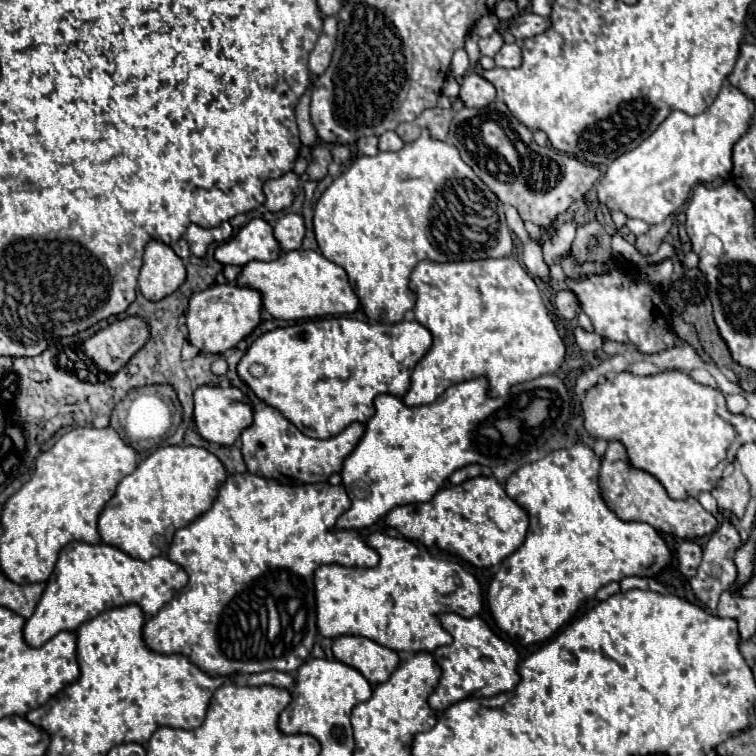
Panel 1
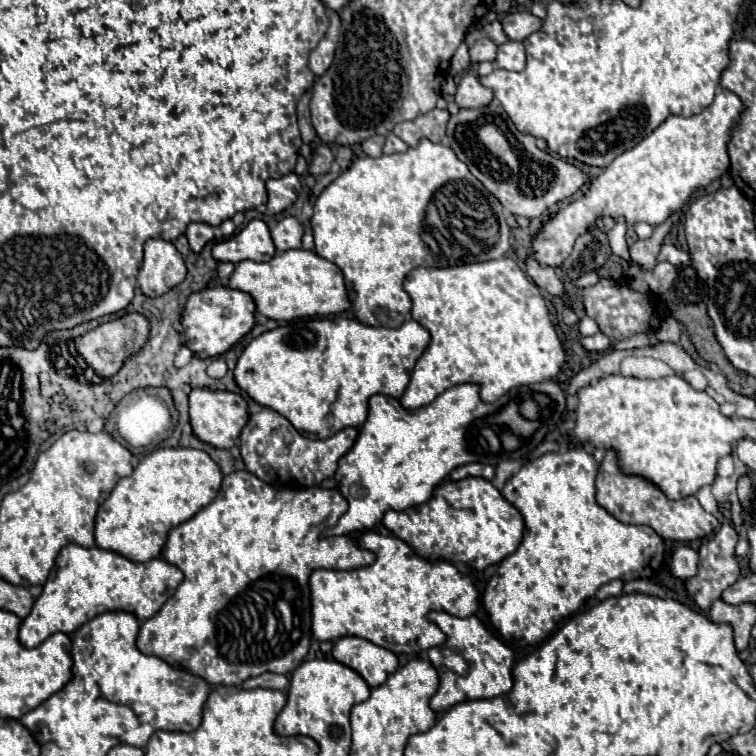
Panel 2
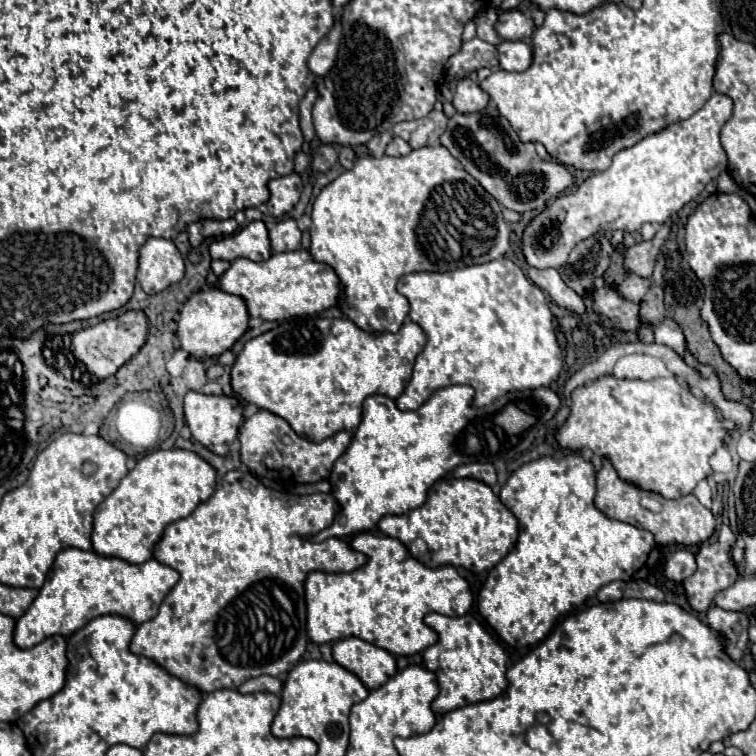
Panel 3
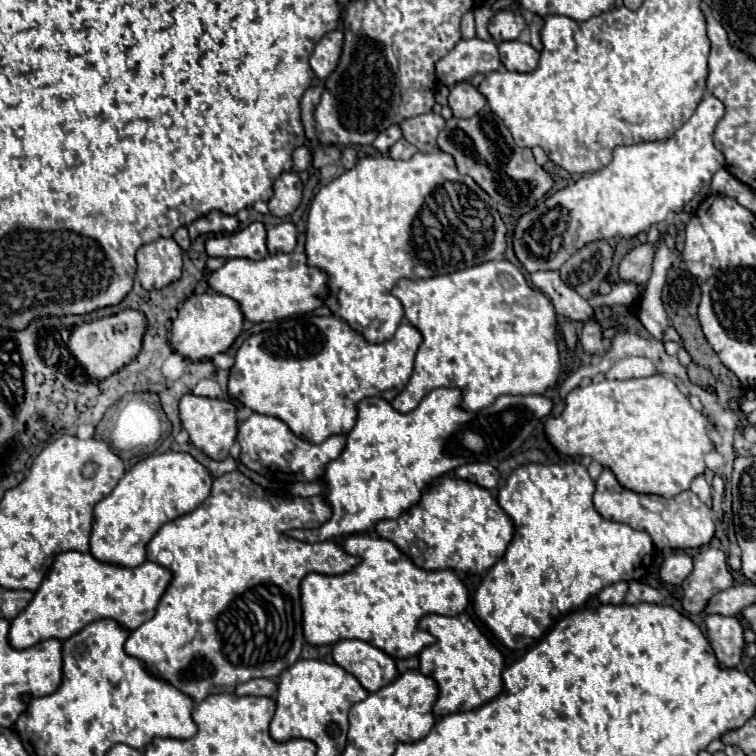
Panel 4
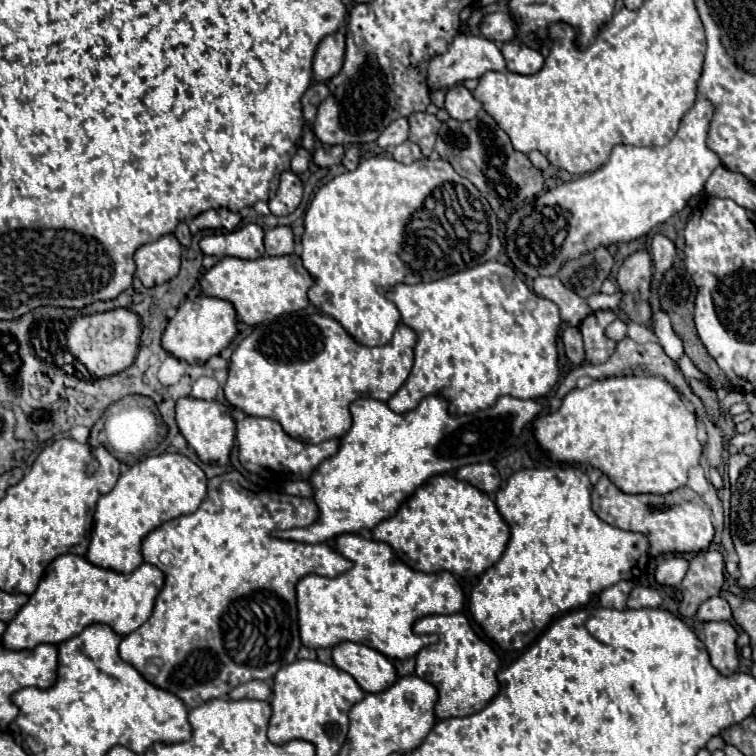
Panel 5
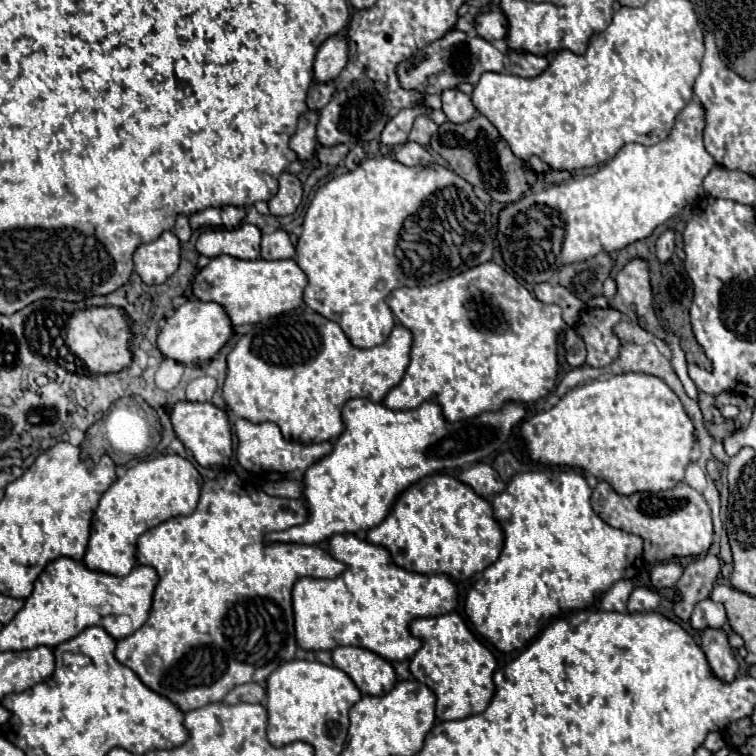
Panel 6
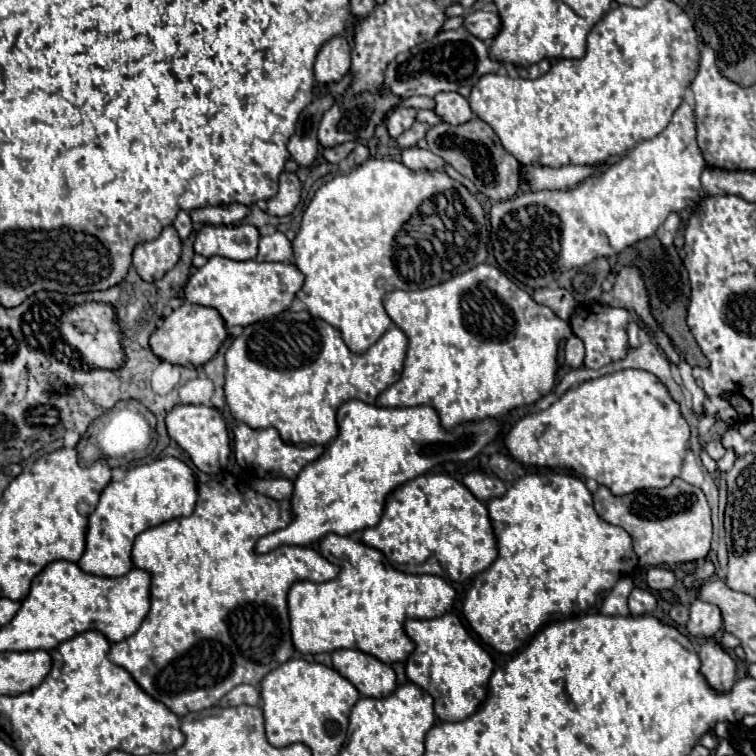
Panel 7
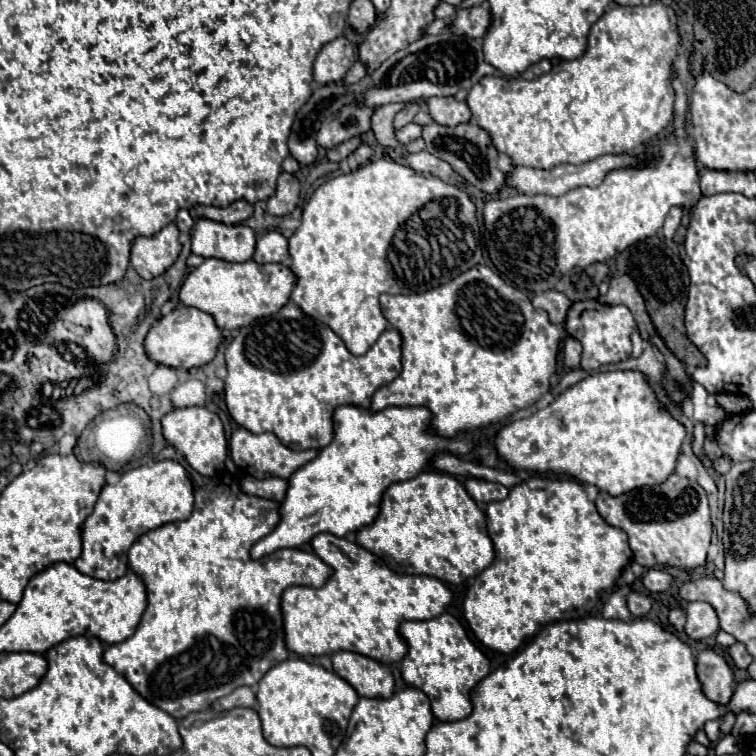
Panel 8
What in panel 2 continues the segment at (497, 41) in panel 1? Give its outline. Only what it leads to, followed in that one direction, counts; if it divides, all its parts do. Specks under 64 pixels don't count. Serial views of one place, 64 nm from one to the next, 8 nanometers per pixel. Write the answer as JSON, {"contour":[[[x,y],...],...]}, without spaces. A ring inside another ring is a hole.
{"contour":[[[480,38],[476,44],[470,48],[470,60],[472,62],[482,62],[482,60],[494,60],[496,58],[496,44],[490,38]]]}

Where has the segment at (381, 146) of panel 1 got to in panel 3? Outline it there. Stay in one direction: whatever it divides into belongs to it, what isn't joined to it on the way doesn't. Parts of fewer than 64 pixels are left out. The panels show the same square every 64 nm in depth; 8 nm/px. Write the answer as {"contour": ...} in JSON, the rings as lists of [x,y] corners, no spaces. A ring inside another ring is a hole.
{"contour":[[[394,136],[386,148],[388,156],[400,156],[400,154],[408,154],[408,152],[410,152],[410,146],[406,142],[402,142],[398,136]]]}

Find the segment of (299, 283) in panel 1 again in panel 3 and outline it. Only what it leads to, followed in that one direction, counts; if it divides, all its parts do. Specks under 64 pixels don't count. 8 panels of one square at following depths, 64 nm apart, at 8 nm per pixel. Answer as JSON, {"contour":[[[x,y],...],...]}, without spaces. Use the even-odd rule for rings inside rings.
{"contour":[[[294,250],[272,254],[264,262],[252,262],[248,258],[234,260],[230,270],[220,278],[220,290],[242,296],[254,318],[288,320],[292,316],[322,314],[328,308],[338,306],[340,278],[332,266],[314,260],[308,250]]]}

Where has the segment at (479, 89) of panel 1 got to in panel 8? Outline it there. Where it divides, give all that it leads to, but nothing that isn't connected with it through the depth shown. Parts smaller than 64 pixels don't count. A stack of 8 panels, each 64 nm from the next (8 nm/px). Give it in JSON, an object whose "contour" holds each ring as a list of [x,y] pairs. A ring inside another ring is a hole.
{"contour":[[[434,96],[428,100],[428,112],[434,118],[434,122],[442,126],[458,126],[472,118],[472,112],[466,102],[458,102],[456,98],[442,98]]]}

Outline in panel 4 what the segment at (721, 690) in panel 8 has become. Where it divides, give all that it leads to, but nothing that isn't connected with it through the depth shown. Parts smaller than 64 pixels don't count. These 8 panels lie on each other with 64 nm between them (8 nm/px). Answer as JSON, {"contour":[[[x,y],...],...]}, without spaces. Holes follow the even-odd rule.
{"contour":[[[708,616],[706,634],[718,656],[720,666],[738,666],[744,652],[744,628],[738,616]]]}

